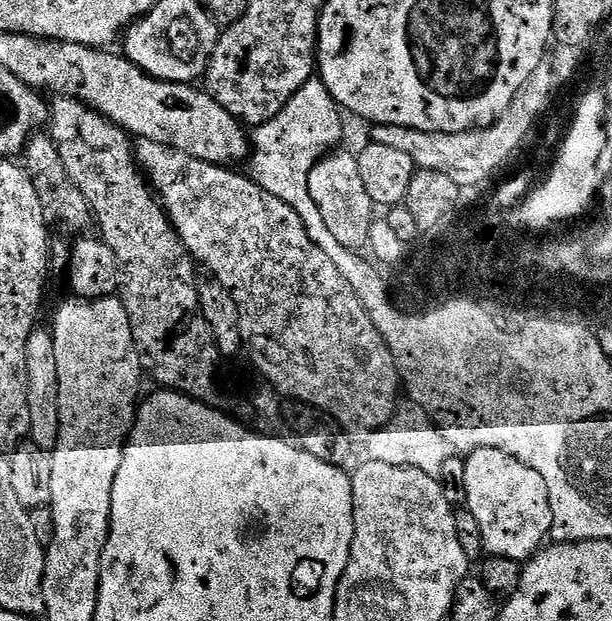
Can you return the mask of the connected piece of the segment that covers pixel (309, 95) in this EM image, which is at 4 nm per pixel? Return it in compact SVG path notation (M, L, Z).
M308 80L292 95L288 105L273 120L259 125L251 133L251 180L279 200L288 200L294 192L303 193L307 189L308 179L316 161L333 147L331 144L340 136L340 116L342 117L341 109L323 80Z

